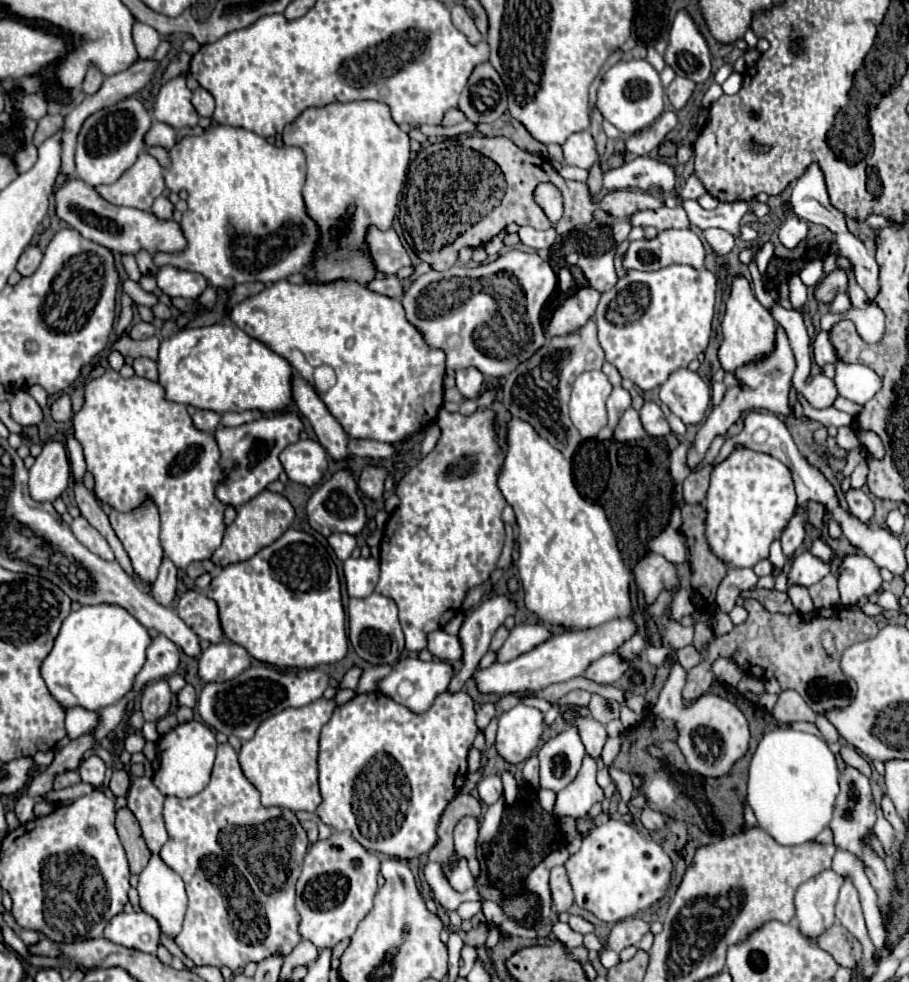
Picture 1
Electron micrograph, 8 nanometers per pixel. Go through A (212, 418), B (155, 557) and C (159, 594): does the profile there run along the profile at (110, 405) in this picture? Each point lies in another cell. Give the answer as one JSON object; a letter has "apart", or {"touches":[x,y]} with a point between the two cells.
{"A":{"touches":[198,427]},"B":{"touches":[158,518]},"C":{"touches":[172,562]}}

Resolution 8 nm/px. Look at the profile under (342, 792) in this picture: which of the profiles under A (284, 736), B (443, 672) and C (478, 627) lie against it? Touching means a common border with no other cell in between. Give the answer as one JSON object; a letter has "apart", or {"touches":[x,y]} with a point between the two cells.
{"A":{"touches":[317,760]},"B":{"touches":[410,707]},"C":{"touches":[454,691]}}

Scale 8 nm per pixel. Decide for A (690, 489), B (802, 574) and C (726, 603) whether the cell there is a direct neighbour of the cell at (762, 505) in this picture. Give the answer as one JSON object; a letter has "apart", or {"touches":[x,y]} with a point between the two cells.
{"A":{"touches":[709,483]},"B":"apart","C":{"touches":[739,567]}}

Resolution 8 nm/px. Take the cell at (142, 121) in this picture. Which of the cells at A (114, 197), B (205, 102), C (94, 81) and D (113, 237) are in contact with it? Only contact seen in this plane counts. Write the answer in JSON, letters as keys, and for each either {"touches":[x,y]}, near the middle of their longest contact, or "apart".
{"A":{"touches":[121,174]},"B":"apart","C":"apart","D":{"touches":[84,181]}}

